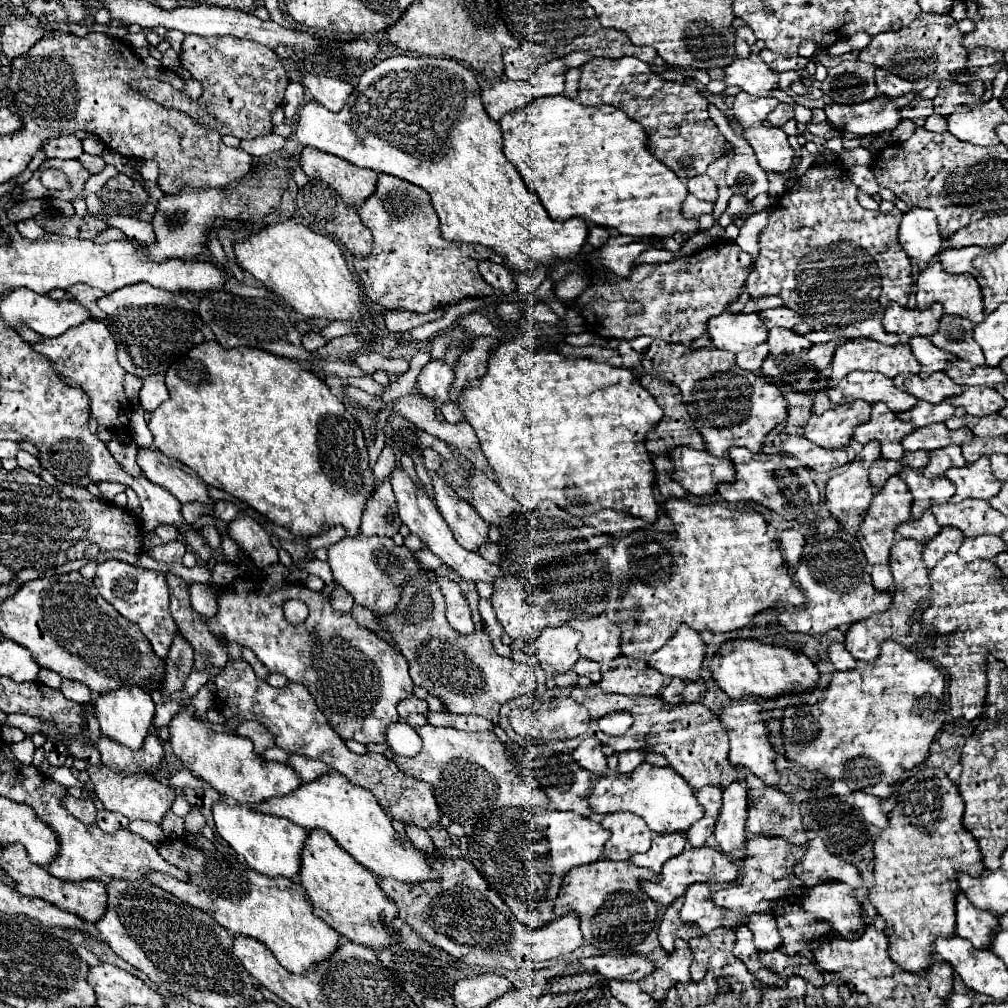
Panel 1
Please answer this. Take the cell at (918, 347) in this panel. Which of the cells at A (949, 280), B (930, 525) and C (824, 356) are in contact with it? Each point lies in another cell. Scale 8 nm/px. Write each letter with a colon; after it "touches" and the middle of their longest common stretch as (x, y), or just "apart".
A: apart
B: apart
C: apart

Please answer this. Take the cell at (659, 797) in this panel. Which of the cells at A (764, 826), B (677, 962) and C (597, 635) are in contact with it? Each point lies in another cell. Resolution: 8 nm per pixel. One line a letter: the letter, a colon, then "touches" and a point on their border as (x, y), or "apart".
A: apart
B: apart
C: apart

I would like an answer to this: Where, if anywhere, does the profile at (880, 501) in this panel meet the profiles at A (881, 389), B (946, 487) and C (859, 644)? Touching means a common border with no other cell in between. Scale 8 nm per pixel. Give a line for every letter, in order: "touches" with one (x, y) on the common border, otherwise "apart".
A: apart
B: touches (910, 493)
C: touches (888, 565)

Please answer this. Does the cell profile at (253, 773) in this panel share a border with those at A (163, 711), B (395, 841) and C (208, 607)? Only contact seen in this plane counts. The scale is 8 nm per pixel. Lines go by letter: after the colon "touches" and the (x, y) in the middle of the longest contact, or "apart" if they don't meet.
A: touches (176, 712)
B: touches (278, 796)
C: apart

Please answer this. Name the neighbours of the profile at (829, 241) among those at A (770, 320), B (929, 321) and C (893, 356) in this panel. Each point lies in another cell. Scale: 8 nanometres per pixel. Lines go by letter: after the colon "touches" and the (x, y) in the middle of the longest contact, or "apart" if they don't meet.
A: touches (794, 311)
B: touches (883, 316)
C: touches (881, 342)

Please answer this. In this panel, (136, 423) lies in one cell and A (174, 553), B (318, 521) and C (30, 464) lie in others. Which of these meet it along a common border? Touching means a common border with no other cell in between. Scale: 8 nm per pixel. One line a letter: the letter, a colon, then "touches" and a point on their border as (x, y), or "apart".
A: apart
B: touches (151, 433)
C: apart

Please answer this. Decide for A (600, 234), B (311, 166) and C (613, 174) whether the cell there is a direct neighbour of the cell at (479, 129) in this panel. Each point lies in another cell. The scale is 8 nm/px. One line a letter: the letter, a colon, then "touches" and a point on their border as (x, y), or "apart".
A: touches (587, 234)
B: touches (342, 158)
C: touches (531, 188)

